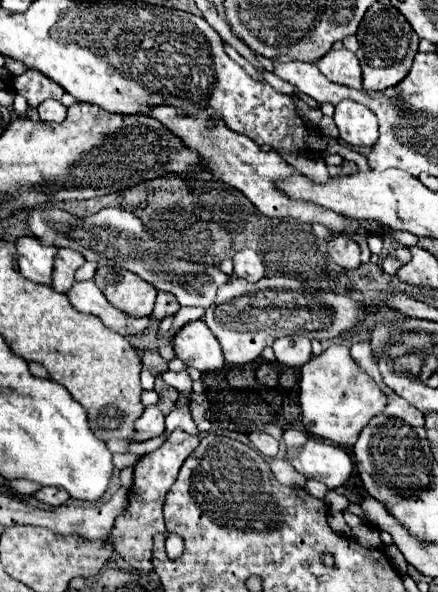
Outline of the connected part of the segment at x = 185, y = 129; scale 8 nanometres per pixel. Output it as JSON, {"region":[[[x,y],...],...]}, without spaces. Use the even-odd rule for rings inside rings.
{"region":[[[161,106],[161,108],[153,108],[149,112],[149,116],[159,120],[177,138],[181,138],[181,142],[189,150],[197,152],[197,156],[201,158],[201,164],[211,174],[215,174],[219,180],[231,184],[233,188],[241,190],[253,202],[253,206],[265,216],[269,216],[269,218],[295,218],[303,224],[323,224],[337,234],[349,234],[349,236],[361,234],[361,232],[379,234],[379,236],[385,234],[385,226],[377,224],[377,220],[349,220],[347,216],[341,216],[337,212],[329,212],[327,208],[319,208],[317,204],[299,202],[299,200],[293,200],[287,194],[283,194],[277,188],[277,180],[289,178],[293,172],[297,172],[297,168],[291,166],[289,162],[285,162],[277,152],[263,152],[253,140],[225,128],[225,124],[217,124],[213,128],[207,128],[207,116],[211,116],[211,112],[199,112],[197,116],[187,118],[187,116],[179,116],[169,106]]]}

